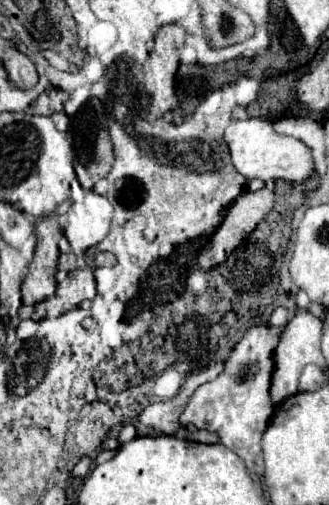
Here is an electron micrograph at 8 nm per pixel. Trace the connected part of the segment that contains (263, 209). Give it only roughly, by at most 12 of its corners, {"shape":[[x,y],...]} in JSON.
{"shape":[[274,190],[242,192],[197,256],[202,270],[222,264],[268,216]]}

